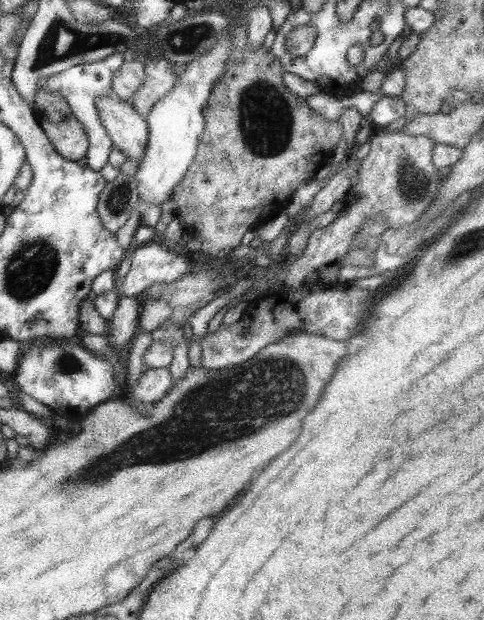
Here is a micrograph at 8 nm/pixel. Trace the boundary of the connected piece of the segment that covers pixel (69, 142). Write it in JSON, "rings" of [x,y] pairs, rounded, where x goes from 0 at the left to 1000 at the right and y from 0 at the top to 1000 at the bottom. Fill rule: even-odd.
{"rings":[[[79,140],[68,181],[128,253],[155,261],[176,253],[184,239],[180,211],[120,152]]]}

